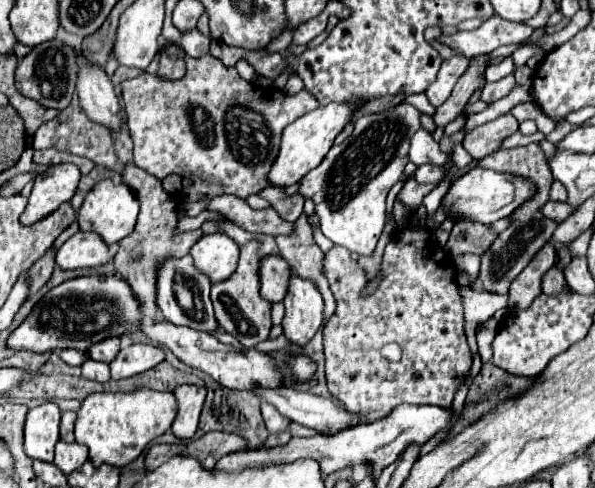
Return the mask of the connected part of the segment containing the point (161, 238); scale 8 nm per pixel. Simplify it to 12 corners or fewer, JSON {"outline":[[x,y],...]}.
{"outline":[[130,163],[122,181],[140,215],[120,241],[118,275],[154,319],[156,265],[186,255],[198,229],[174,235],[180,199]]}

